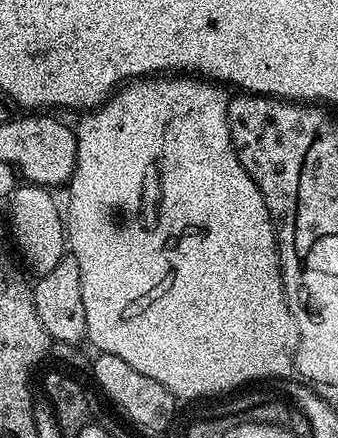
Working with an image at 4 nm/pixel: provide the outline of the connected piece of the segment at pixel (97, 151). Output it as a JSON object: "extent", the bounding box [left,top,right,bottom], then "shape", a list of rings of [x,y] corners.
{"extent":[66,77,300,401],"shape":[[[145,77],[121,86],[113,94],[112,98],[106,100],[101,107],[89,110],[81,118],[85,119],[80,124],[75,124],[74,127],[76,144],[78,145],[78,157],[76,158],[74,173],[66,187],[66,192],[68,191],[68,207],[66,203],[66,247],[78,261],[78,273],[82,273],[82,305],[86,305],[87,342],[89,344],[92,342],[97,347],[95,349],[97,352],[113,355],[114,357],[122,357],[122,361],[126,361],[126,365],[134,365],[134,369],[138,369],[138,373],[144,374],[145,377],[151,377],[153,381],[158,381],[158,385],[162,385],[180,401],[184,401],[184,399],[195,401],[205,398],[207,395],[232,393],[245,385],[251,384],[253,382],[251,379],[276,379],[279,375],[293,374],[296,362],[296,347],[300,343],[300,334],[296,328],[294,317],[290,313],[290,305],[284,292],[284,274],[280,272],[280,252],[276,242],[276,225],[272,222],[272,215],[268,211],[268,206],[258,189],[258,185],[250,177],[250,173],[246,173],[242,161],[238,161],[236,156],[236,150],[230,137],[230,125],[228,124],[228,101],[230,95],[229,92],[226,93],[223,90],[227,91],[223,86],[217,85],[212,81],[205,81],[200,77]]]}

